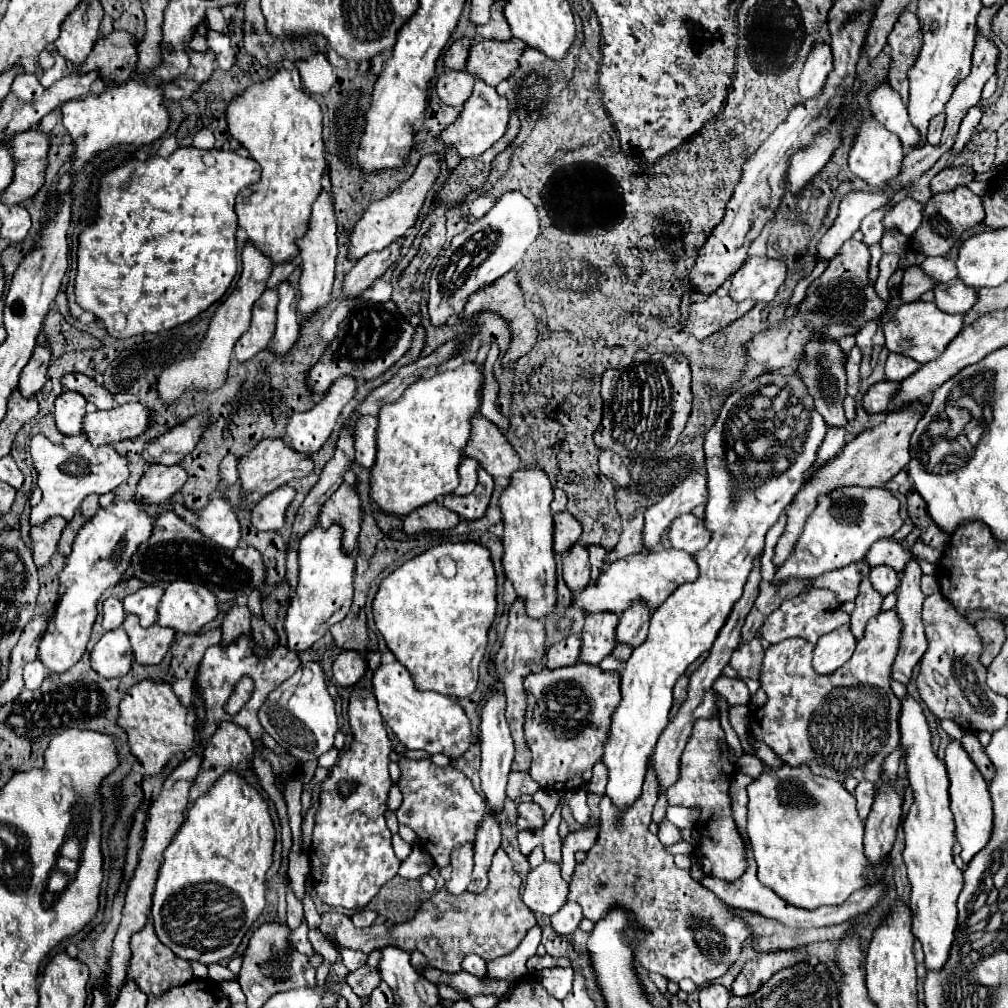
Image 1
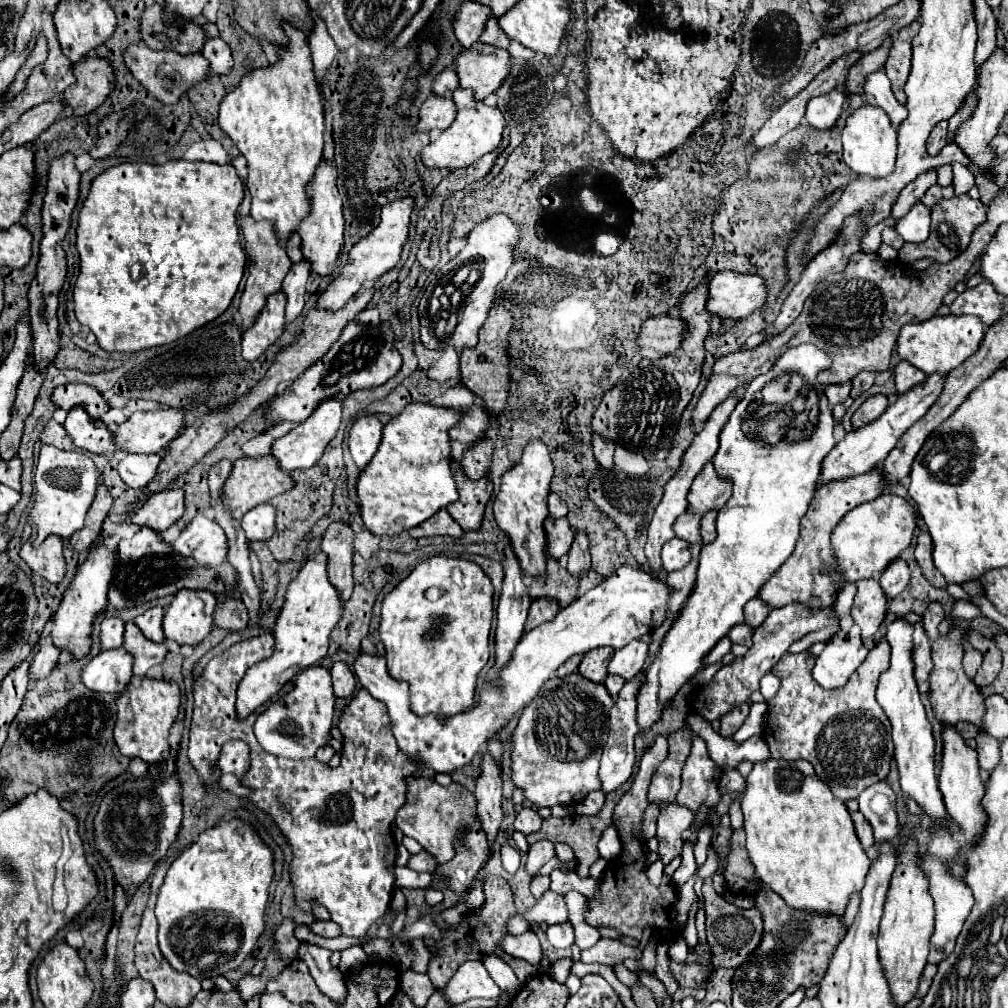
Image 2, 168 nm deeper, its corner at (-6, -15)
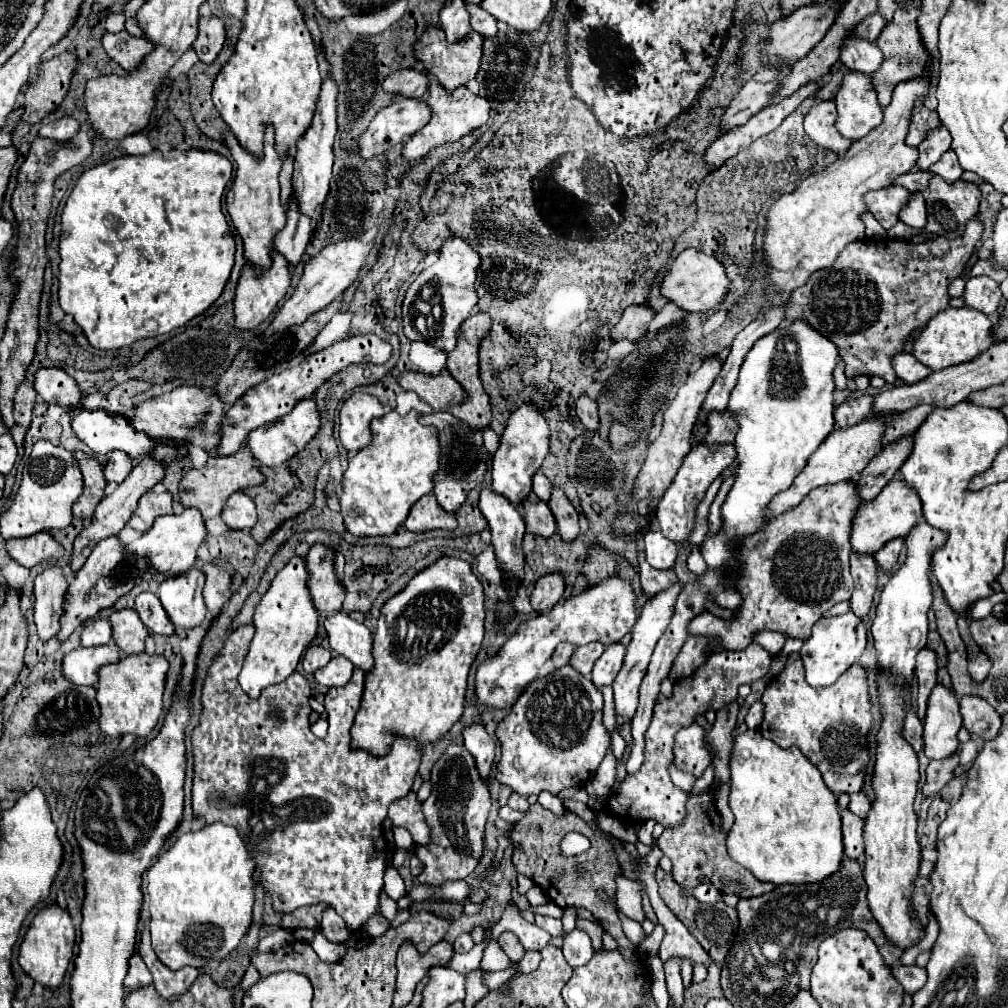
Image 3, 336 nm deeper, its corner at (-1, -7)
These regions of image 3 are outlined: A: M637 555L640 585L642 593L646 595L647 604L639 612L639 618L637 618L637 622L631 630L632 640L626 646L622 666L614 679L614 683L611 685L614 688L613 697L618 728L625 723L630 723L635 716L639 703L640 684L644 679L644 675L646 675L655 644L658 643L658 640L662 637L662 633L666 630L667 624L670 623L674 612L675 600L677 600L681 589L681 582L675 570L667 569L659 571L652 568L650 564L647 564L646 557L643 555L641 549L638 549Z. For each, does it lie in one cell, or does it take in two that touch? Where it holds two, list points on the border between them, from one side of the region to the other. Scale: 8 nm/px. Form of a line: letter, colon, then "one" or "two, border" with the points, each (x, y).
A: two, border (678, 580), (670, 587), (647, 599)

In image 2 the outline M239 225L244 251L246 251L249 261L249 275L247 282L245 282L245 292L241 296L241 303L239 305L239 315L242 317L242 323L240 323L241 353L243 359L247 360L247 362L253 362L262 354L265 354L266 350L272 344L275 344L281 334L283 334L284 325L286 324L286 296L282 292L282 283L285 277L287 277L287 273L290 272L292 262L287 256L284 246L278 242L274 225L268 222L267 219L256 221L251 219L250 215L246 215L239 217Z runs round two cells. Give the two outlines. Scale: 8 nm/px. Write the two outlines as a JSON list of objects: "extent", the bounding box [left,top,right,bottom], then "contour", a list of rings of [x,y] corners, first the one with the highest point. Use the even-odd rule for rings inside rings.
[{"extent":[239,215,292,333],"contour":[[[250,215],[239,217],[239,225],[241,237],[243,239],[244,251],[248,255],[248,271],[249,275],[247,282],[245,282],[245,289],[243,296],[241,296],[241,303],[239,305],[239,315],[242,317],[240,323],[240,333],[247,331],[250,326],[255,324],[255,320],[271,294],[282,291],[282,283],[287,273],[290,272],[292,265],[291,259],[286,254],[284,246],[278,242],[275,235],[274,225],[268,220],[256,221],[251,219]]]},{"extent":[241,291,286,362],"contour":[[[282,291],[271,294],[265,307],[263,307],[262,313],[259,314],[255,324],[250,328],[242,332],[241,334],[241,353],[243,359],[247,362],[256,361],[262,354],[265,354],[266,350],[279,340],[281,334],[283,334],[284,325],[286,324],[286,296]]]}]

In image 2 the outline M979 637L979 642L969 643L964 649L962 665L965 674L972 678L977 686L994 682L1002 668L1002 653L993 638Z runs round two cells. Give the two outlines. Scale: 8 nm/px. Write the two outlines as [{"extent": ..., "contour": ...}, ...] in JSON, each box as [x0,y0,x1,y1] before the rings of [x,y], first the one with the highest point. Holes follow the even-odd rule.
[{"extent":[972,635,1002,687],"contour":[[[983,635],[977,637],[979,637],[979,642],[973,642],[973,646],[982,653],[983,663],[972,680],[977,686],[987,687],[994,682],[1002,668],[1002,653],[993,638],[986,638]]]},{"extent":[962,643,983,678],"contour":[[[969,643],[964,649],[964,655],[962,658],[962,665],[964,667],[965,674],[969,678],[975,676],[975,673],[979,671],[980,666],[983,663],[983,656],[980,650],[976,650],[973,644]]]}]

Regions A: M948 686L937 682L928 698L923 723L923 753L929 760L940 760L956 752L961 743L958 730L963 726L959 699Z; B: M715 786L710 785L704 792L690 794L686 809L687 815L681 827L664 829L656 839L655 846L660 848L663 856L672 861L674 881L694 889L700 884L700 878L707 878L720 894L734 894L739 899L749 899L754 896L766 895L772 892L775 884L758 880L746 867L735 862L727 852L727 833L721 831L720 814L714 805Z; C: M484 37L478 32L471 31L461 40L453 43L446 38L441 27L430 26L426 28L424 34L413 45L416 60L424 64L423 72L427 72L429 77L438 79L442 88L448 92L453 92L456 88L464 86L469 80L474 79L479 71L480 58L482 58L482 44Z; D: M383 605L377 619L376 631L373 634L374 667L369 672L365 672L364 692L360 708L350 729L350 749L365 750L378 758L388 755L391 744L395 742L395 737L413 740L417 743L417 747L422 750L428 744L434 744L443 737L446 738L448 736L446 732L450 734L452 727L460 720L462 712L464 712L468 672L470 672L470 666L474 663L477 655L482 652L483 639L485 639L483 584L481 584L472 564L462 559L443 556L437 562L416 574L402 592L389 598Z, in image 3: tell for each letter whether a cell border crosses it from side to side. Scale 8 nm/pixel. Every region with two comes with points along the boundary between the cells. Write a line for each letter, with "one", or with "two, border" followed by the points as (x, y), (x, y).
A: one
B: one
C: one
D: one

